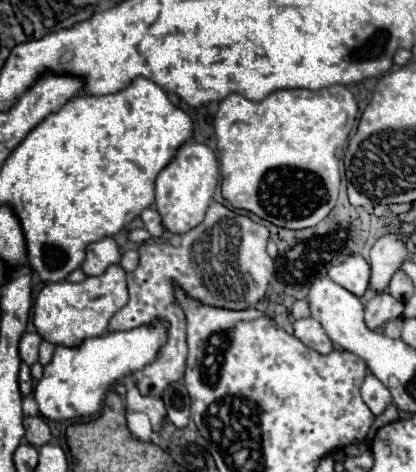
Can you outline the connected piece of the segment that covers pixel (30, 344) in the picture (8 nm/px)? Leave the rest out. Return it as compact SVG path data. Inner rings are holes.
M24 334L20 338L20 358L32 366L38 360L38 346L40 346L42 338L38 334Z

